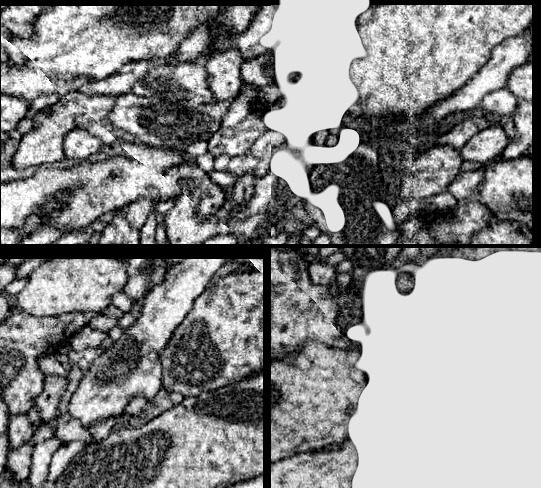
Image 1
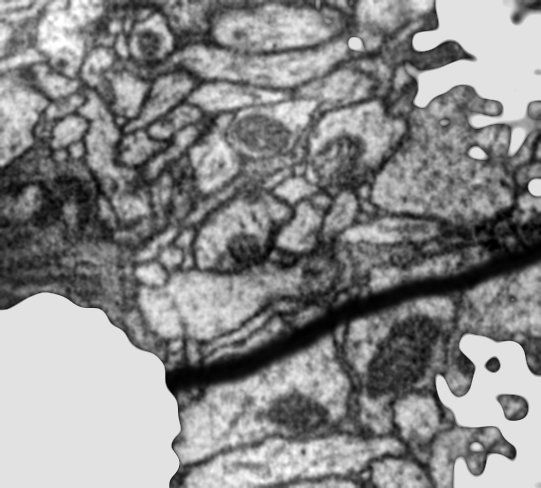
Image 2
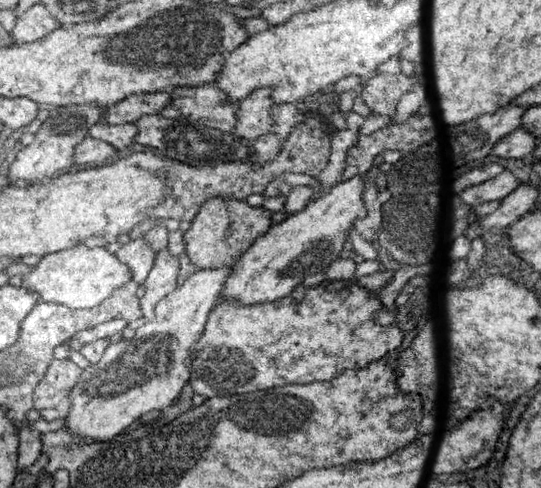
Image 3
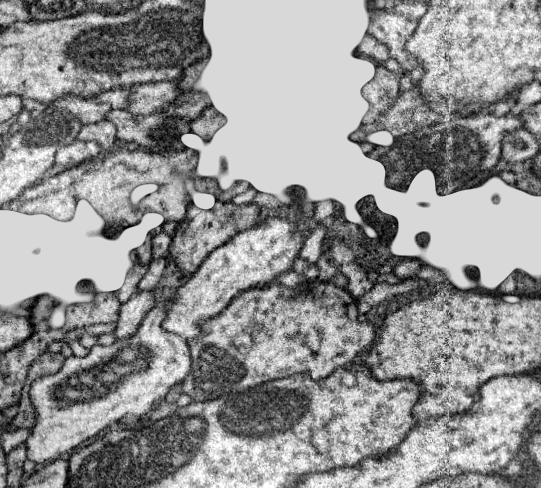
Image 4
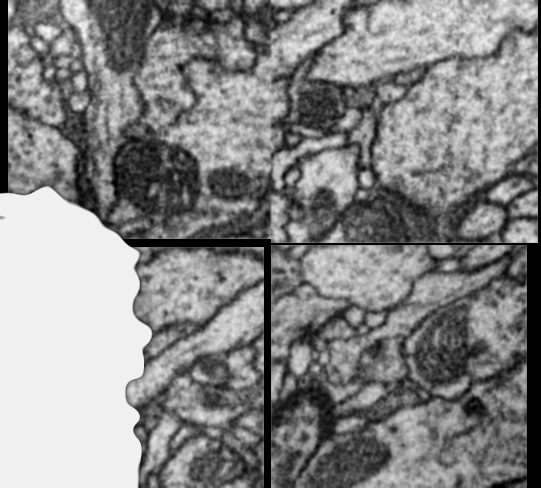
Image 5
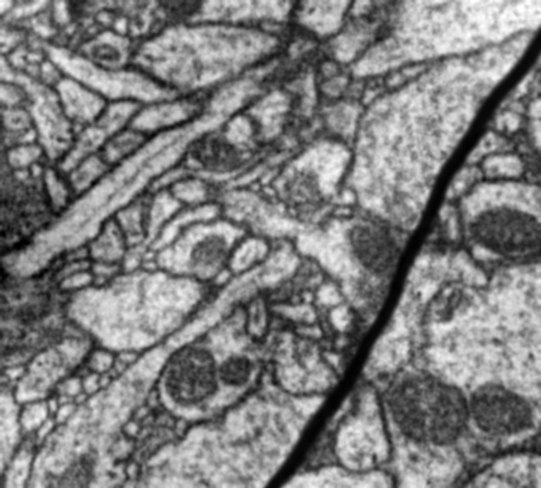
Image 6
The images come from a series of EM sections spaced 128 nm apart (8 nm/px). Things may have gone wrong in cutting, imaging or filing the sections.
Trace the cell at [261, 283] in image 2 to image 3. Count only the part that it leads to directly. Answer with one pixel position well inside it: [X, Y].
[80, 277]

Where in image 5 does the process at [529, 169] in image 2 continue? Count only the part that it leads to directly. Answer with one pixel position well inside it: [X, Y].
[485, 219]

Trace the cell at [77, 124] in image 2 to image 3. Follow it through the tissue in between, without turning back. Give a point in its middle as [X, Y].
[16, 113]

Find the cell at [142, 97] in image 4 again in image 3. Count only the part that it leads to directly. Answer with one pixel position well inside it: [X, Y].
[207, 105]

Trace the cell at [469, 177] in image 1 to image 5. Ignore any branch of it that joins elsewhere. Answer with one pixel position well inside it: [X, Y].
[210, 3]

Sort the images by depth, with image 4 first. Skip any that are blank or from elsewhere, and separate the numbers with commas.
4, 3, 1, 5, 6, 2

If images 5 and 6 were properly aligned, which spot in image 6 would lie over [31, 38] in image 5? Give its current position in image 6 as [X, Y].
[294, 302]

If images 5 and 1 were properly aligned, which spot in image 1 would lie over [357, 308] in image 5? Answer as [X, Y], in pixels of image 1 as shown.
[100, 320]

